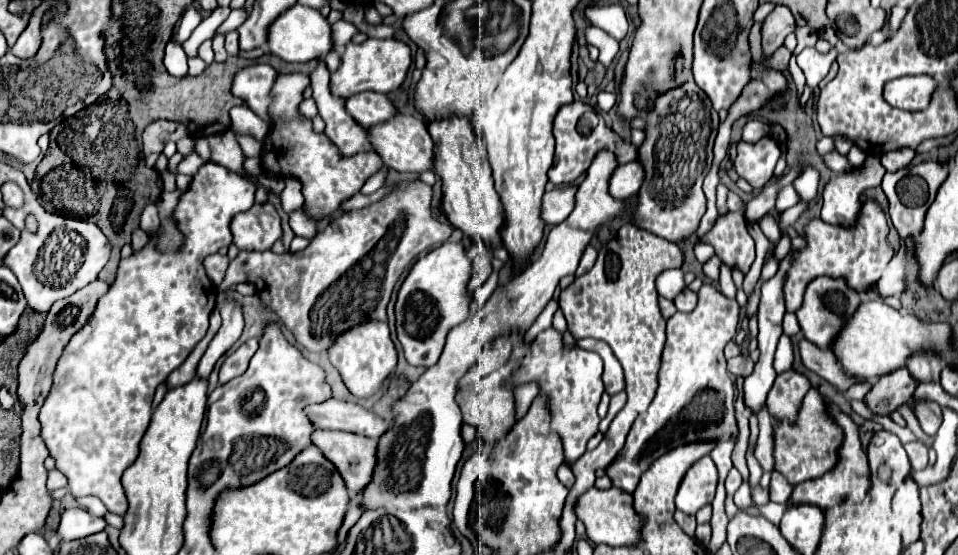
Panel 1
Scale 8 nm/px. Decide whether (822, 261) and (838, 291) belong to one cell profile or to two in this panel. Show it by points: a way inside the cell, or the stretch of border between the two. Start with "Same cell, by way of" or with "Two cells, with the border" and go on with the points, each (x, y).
Two cells, with the border (800, 304), (804, 298), (804, 291), (811, 283), (811, 280), (819, 276), (843, 277), (847, 284), (854, 288), (854, 291), (862, 295)

